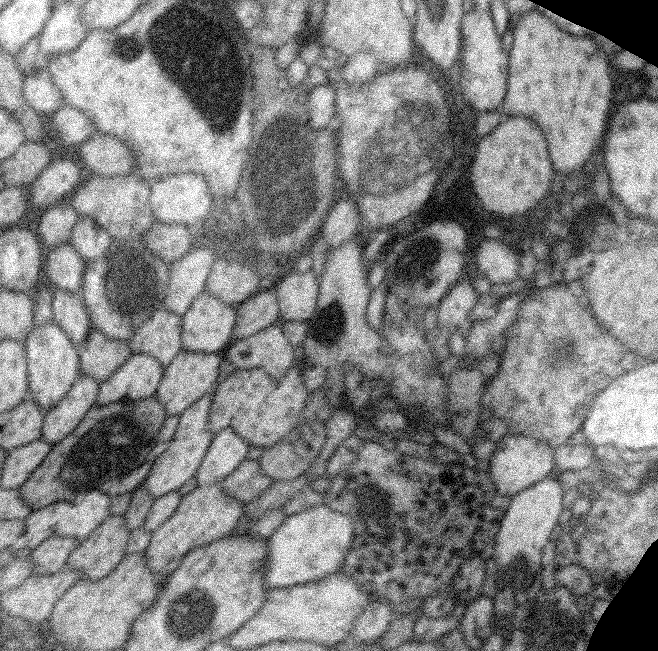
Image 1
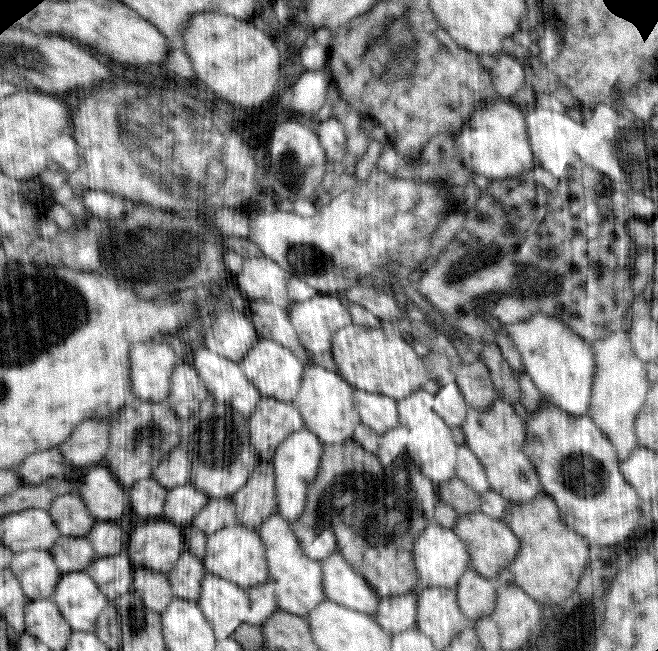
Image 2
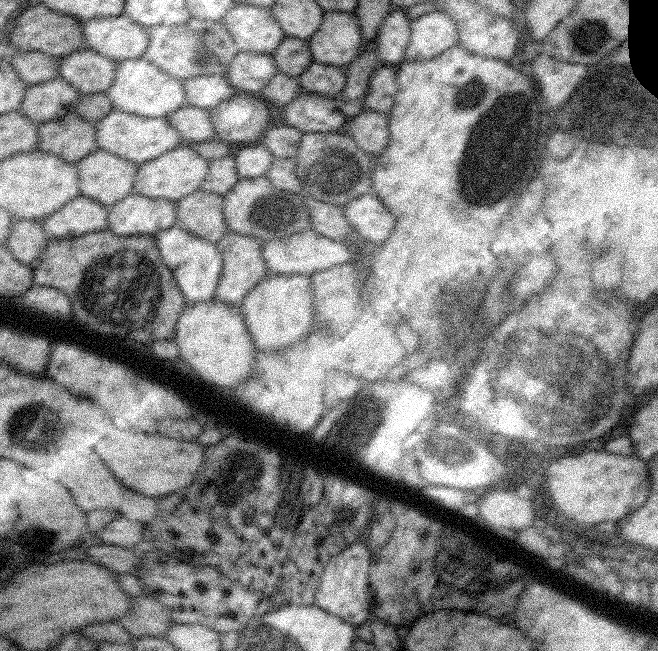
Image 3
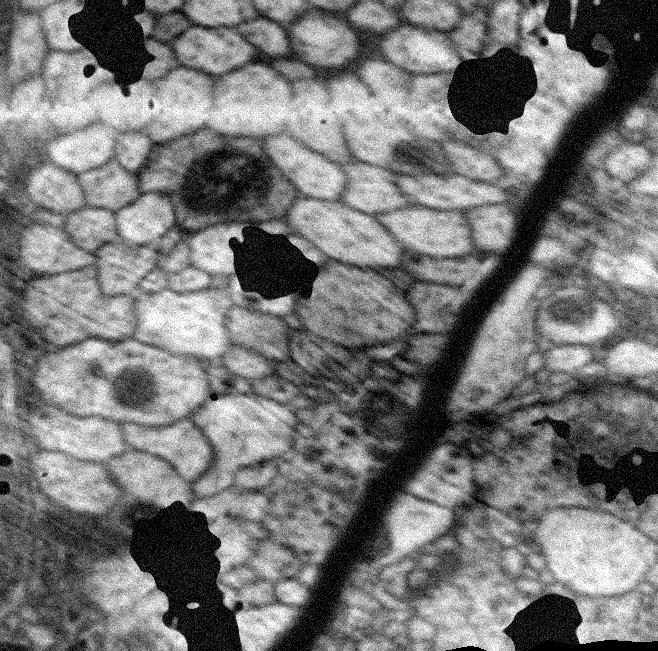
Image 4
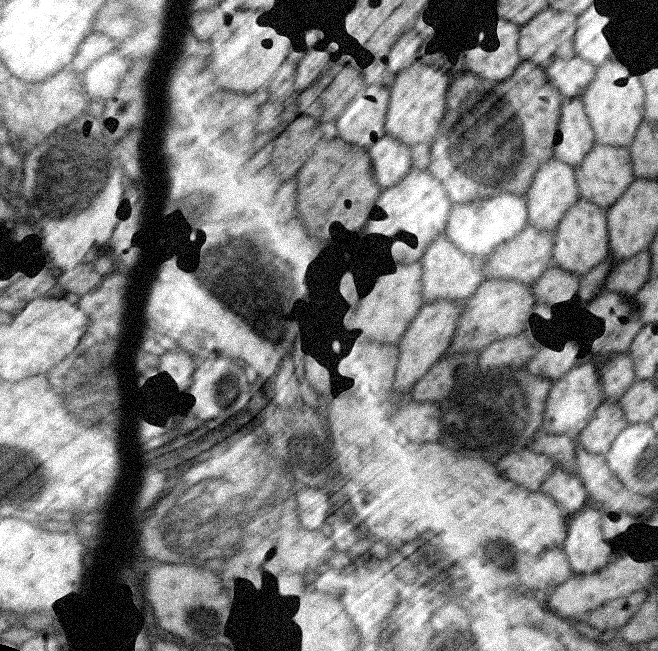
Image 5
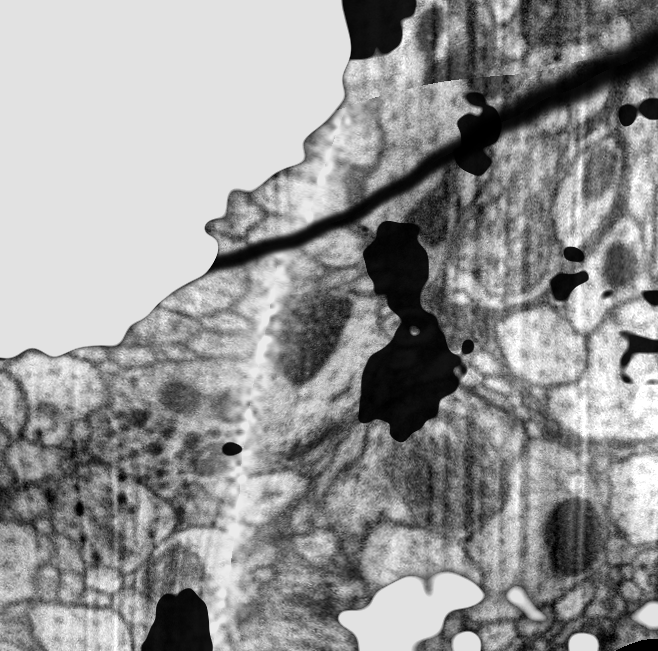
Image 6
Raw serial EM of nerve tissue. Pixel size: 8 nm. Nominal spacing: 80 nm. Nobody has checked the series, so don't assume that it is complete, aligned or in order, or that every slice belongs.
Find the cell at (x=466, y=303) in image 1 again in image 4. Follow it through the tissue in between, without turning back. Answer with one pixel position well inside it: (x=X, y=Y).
(x=566, y=359)

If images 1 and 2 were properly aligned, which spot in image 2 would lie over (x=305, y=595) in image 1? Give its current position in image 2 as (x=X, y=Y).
(x=598, y=380)

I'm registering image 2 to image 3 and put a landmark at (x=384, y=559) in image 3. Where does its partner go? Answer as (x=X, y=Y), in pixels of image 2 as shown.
(x=451, y=124)

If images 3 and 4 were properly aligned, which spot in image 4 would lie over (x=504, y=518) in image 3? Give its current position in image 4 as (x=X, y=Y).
(x=641, y=370)

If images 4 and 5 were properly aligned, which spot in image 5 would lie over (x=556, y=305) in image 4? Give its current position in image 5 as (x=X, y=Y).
(x=235, y=385)

